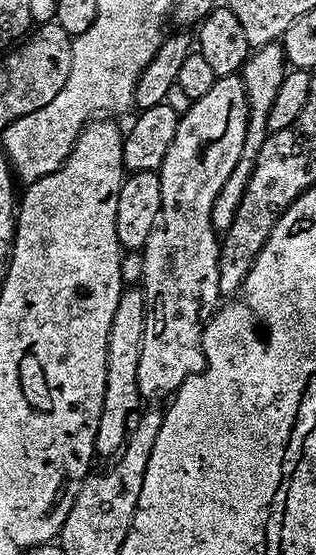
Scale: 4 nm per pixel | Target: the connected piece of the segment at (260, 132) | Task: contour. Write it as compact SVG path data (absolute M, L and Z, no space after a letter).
M281 42L269 43L257 48L242 66L242 84L246 87L246 115L248 125L244 133L244 149L240 149L240 161L236 161L236 169L228 173L228 181L224 181L224 189L216 193L216 205L212 205L212 225L215 231L221 233L232 225L232 217L236 217L236 209L244 197L244 189L248 185L248 177L252 175L252 165L256 165L256 153L260 153L260 145L264 145L268 134L268 112L276 101L276 93L284 81L288 64L286 52L282 49Z

